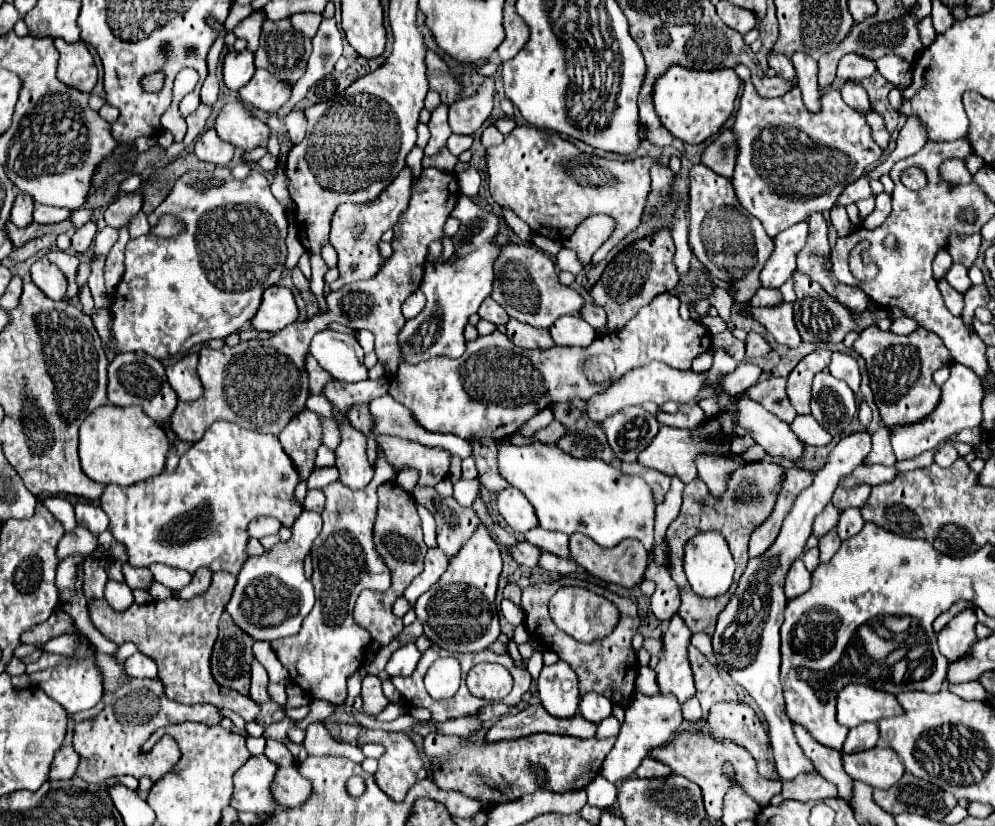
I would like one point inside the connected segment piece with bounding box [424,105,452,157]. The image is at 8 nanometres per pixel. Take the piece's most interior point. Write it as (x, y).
(439, 127)

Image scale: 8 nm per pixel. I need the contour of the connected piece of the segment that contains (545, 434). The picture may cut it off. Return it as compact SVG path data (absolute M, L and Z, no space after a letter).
M552 421L546 429L540 429L540 431L536 433L536 439L542 441L542 443L554 443L554 441L558 441L560 437L564 437L566 433L568 433L568 427L564 427L564 423Z

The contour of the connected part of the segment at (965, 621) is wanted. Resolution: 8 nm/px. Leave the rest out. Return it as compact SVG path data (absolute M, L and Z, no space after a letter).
M972 607L960 611L940 633L938 633L938 645L940 645L940 653L950 659L956 661L960 659L972 645L972 641L976 641L974 635L974 625L976 625L976 611Z

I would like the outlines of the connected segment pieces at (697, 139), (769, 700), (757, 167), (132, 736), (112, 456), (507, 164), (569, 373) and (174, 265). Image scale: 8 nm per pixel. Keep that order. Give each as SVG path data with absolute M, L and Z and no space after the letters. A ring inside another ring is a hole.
M672 65L662 73L652 91L654 109L660 117L662 125L684 143L702 143L726 123L732 115L734 99L740 91L740 79L734 69L720 69L720 71L696 71L684 69L682 65Z
M862 431L862 433L852 433L850 437L844 437L834 451L828 457L828 463L816 473L814 483L800 493L796 499L792 511L784 519L782 531L774 545L760 557L750 559L746 571L740 577L738 589L728 603L728 609L720 613L720 621L716 625L716 631L712 635L714 641L714 655L716 661L722 669L726 669L732 679L742 685L750 697L756 701L760 711L764 713L768 721L768 731L770 731L770 743L774 749L774 759L776 759L776 771L784 781L792 781L798 773L802 771L814 771L812 763L804 753L800 753L800 747L796 743L794 731L792 731L792 721L788 721L788 715L784 713L784 699L782 699L782 687L778 681L780 673L780 625L784 619L784 609L786 609L786 597L782 591L786 571L790 569L792 561L796 561L804 553L804 545L812 533L812 523L816 515L826 507L826 503L832 499L832 493L836 489L836 481L856 465L860 465L866 455L872 449L872 435Z
M748 83L744 85L740 109L732 129L740 145L732 185L744 209L748 209L756 219L762 221L770 237L776 237L796 221L806 219L812 211L830 211L846 185L862 177L866 169L874 165L882 155L882 149L872 139L872 129L866 123L864 115L848 107L842 101L840 91L826 91L822 95L822 111L808 113L808 109L804 109L804 103L800 101L798 87L792 87L782 97L764 99L756 93L754 85Z
M98 655L96 663L100 667L104 681L106 707L98 717L78 723L74 727L74 737L72 737L72 745L80 755L76 777L84 779L86 783L102 785L106 779L122 775L132 775L136 779L150 777L152 781L156 781L176 761L176 759L166 759L164 755L148 755L142 751L142 745L156 729L182 721L200 721L208 727L214 727L220 725L220 721L224 719L220 709L214 705L188 707L170 701L164 695L164 687L160 685L158 679L128 679L122 673L122 665L110 655Z
M102 405L90 413L80 427L80 463L82 471L96 483L134 485L164 471L168 437L164 429L146 417L140 407Z
M518 125L500 145L488 147L486 149L486 167L488 167L488 189L494 201L500 207L510 207L512 211L518 213L520 219L524 219L530 229L538 235L564 241L568 239L570 233L590 215L606 213L614 217L616 229L608 237L608 241L600 247L600 253L594 253L594 263L602 261L608 251L624 239L630 231L634 231L640 223L640 215L646 203L646 195L650 191L650 167L652 159L650 157L638 157L630 161L610 161L610 159L600 159L582 153L578 147L574 147L570 141L562 139L558 133L542 133L536 127L530 125Z
M660 293L650 305L640 309L640 313L632 321L628 321L624 329L600 335L588 347L554 345L552 349L520 349L504 333L494 331L486 337L478 337L476 341L466 343L464 357L456 361L448 361L446 357L436 357L420 365L404 365L402 361L396 377L390 383L390 395L398 403L406 405L414 413L418 423L432 433L452 433L462 439L492 437L502 441L504 437L514 435L520 425L530 421L544 407L570 399L590 399L592 395L604 393L614 381L644 363L662 361L674 369L690 369L692 359L710 349L710 333L704 329L702 323L682 321L678 315L678 305L680 301L676 295Z
M216 167L212 173L190 171L176 181L164 203L148 215L152 227L158 225L162 215L174 215L184 223L184 231L174 237L158 237L154 233L130 239L126 245L124 275L112 297L112 339L114 349L124 351L144 351L158 361L174 359L186 355L194 345L206 343L210 339L226 339L230 333L238 331L260 305L262 291L276 285L286 261L286 211L276 201L270 191L268 179L252 171L244 181L236 181L228 167ZM198 179L222 179L218 187L206 187L200 193L194 185Z

